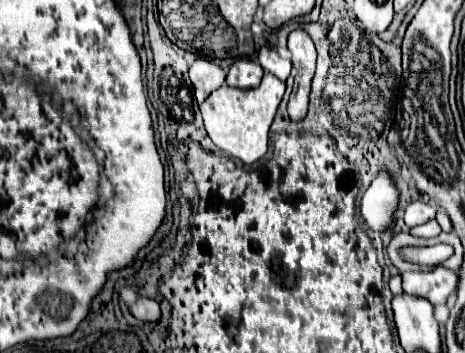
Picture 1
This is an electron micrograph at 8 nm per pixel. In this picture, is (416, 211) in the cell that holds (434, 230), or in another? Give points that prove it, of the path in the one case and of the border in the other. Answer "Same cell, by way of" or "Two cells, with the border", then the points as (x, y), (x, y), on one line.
Two cells, with the border (409, 229), (412, 229), (413, 227), (419, 225), (426, 224), (427, 222), (435, 219)

